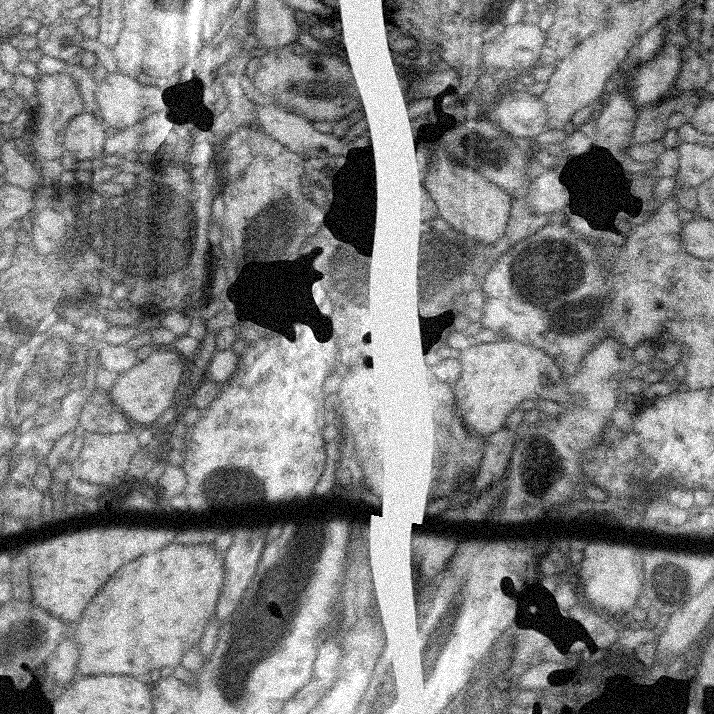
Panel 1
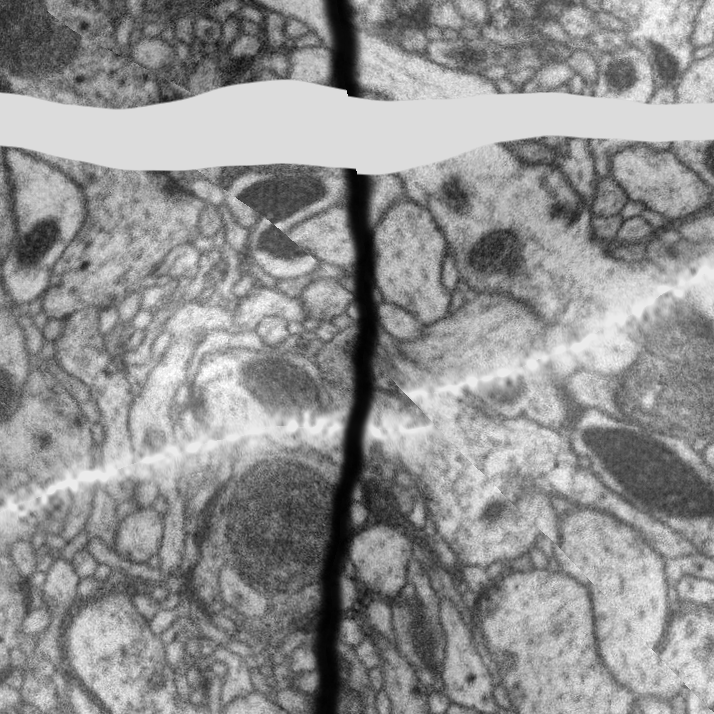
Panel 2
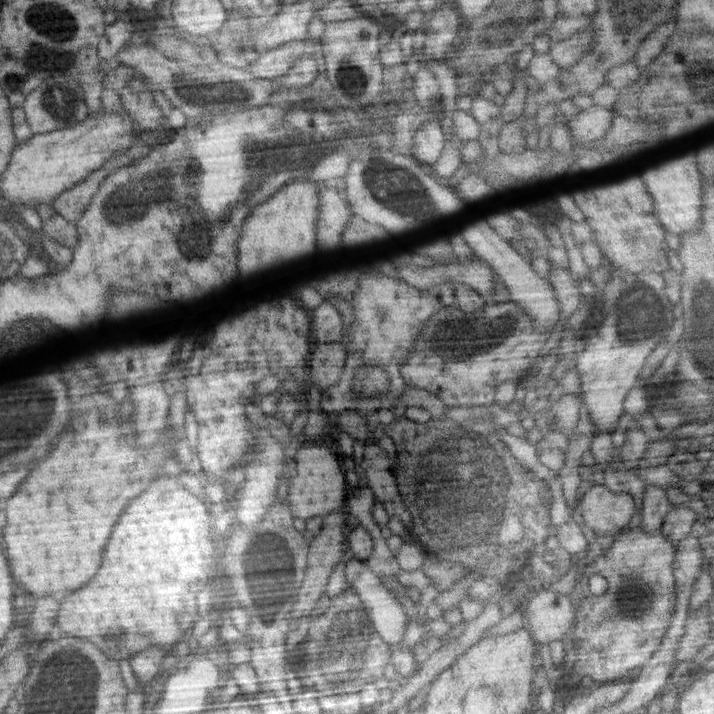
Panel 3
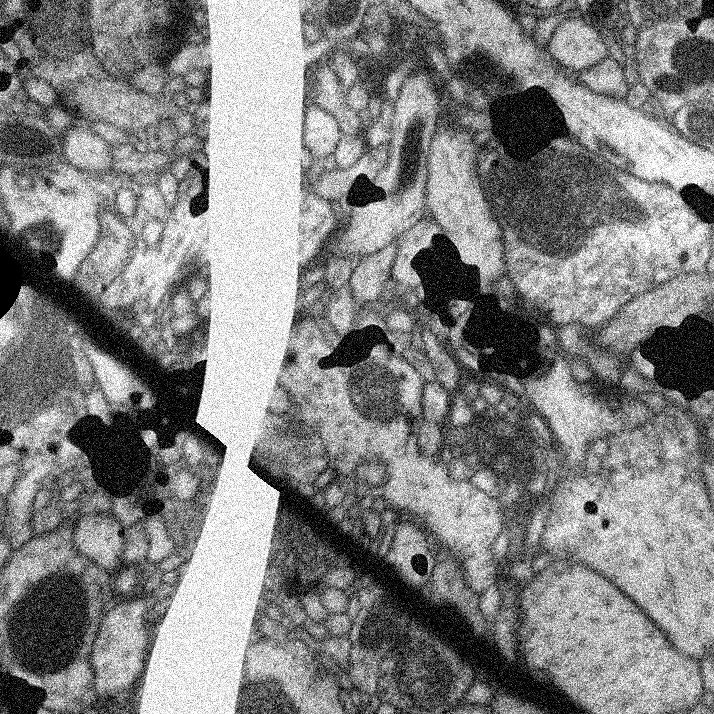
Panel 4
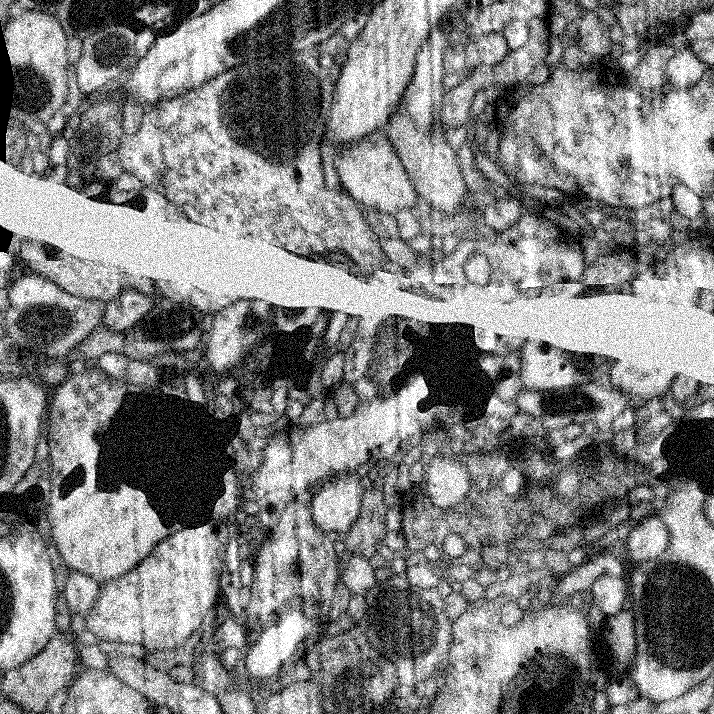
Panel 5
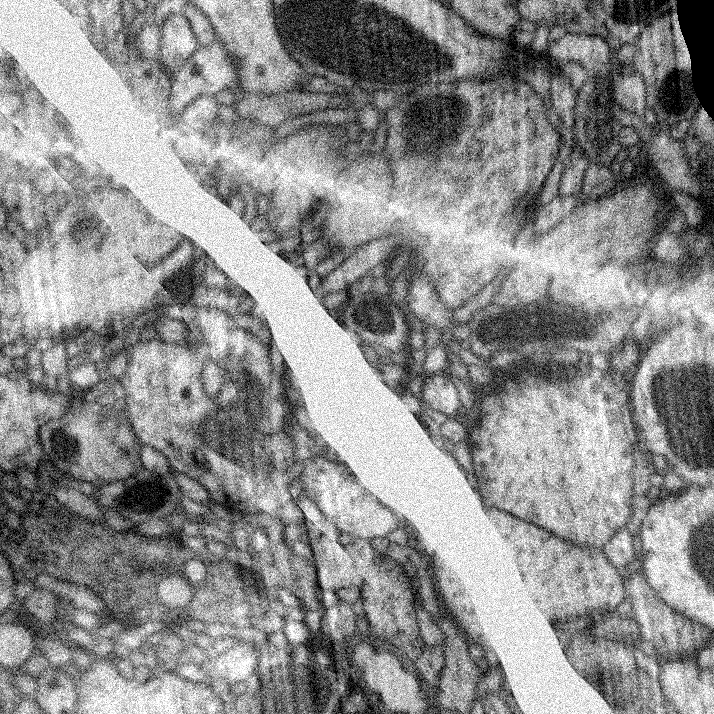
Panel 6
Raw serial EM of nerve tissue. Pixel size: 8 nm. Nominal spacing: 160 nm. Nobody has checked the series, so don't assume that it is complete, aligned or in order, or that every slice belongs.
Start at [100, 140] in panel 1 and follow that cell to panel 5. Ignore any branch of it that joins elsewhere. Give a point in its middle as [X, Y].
[648, 539]

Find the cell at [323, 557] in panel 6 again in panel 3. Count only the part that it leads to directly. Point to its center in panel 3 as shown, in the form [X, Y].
[320, 482]

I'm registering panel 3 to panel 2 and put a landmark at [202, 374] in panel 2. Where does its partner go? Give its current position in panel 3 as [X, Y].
[526, 337]

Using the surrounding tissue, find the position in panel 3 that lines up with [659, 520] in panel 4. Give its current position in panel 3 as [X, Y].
[81, 437]

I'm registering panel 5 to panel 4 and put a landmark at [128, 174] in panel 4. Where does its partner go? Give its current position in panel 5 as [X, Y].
[636, 93]

